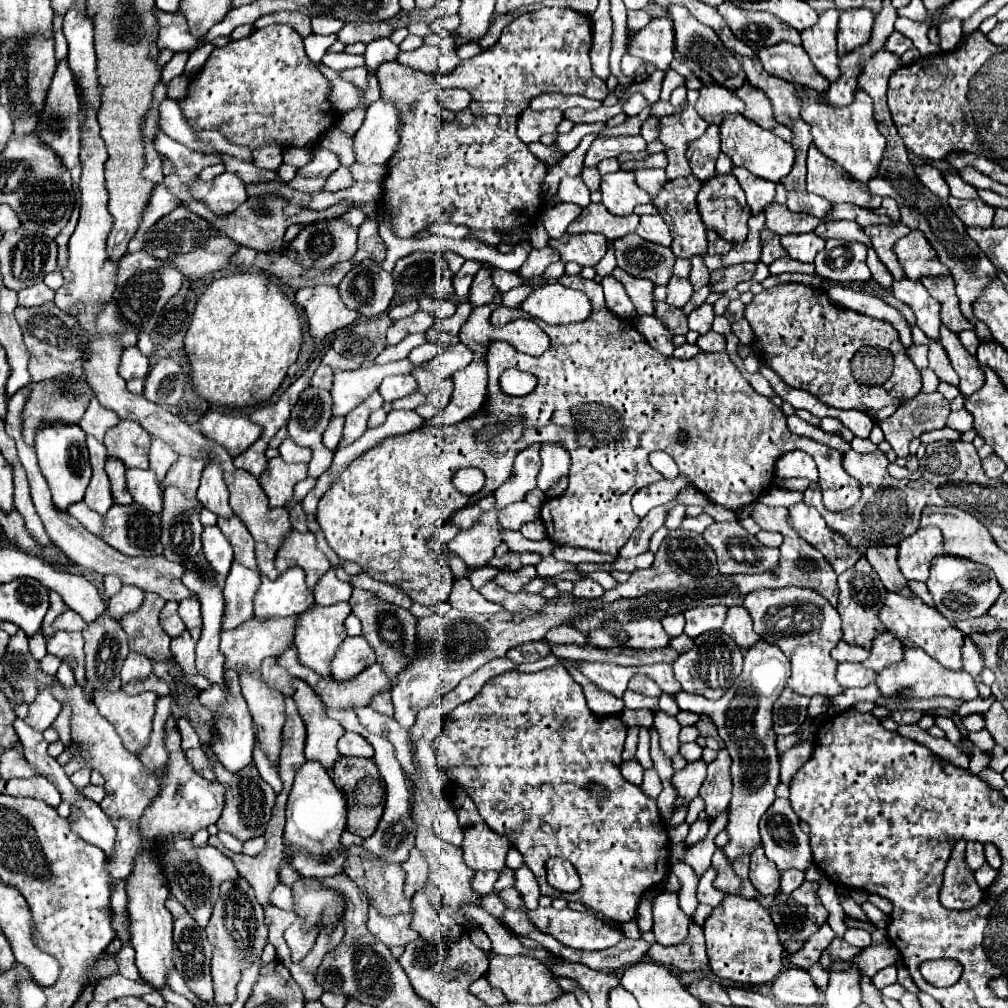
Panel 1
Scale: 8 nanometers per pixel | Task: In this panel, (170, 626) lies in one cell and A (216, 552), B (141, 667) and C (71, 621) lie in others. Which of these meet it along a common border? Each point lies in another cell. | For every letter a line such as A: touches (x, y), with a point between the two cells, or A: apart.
A: apart
B: apart
C: apart

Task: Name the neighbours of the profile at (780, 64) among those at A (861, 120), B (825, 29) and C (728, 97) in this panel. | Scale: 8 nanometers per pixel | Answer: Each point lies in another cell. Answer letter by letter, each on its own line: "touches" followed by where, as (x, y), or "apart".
A: touches (814, 90)
B: touches (813, 64)
C: apart

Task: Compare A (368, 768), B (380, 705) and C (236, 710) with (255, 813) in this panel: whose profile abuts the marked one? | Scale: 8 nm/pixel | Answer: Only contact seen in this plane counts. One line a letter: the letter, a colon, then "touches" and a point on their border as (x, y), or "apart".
A: apart
B: apart
C: touches (231, 771)

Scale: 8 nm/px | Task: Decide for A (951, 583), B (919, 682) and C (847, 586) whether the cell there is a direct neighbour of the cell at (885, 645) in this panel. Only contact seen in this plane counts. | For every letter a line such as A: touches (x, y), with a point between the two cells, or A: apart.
A: apart
B: touches (893, 662)
C: touches (874, 638)

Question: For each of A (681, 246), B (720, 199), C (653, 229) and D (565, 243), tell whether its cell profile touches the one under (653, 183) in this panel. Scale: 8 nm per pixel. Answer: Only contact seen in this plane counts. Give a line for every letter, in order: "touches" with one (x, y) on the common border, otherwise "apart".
A: touches (660, 190)
B: apart
C: apart
D: apart

